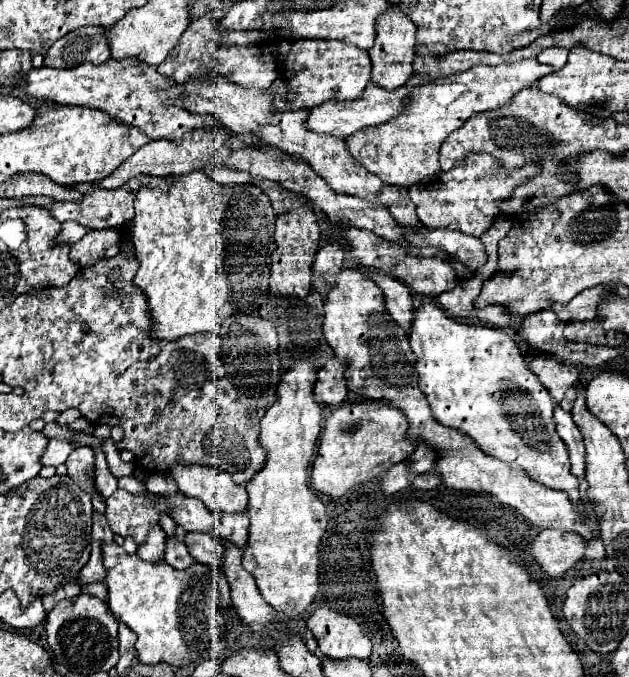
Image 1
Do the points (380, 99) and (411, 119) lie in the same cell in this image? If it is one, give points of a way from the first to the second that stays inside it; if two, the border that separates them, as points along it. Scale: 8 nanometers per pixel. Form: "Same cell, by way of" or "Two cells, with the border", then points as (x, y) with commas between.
Two cells, with the border (345, 139), (358, 132), (358, 130), (362, 130), (362, 128), (389, 122), (400, 112), (406, 111), (406, 99), (409, 91), (429, 81)

